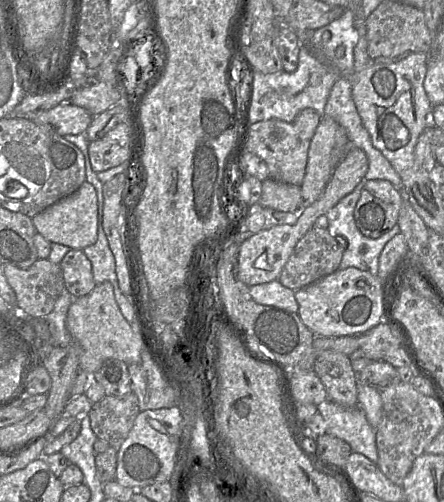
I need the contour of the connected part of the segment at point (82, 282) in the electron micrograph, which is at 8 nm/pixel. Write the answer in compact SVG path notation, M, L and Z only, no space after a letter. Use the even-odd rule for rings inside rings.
M70 249L59 263L66 290L74 298L91 293L96 287L91 261L82 249Z

